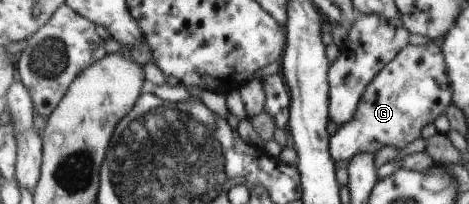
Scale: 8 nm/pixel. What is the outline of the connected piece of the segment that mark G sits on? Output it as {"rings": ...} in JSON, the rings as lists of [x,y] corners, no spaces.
{"rings":[[[430,41],[428,45],[409,44],[403,51],[399,51],[395,59],[385,65],[384,69],[381,69],[368,83],[353,119],[349,123],[341,125],[335,135],[329,138],[329,153],[336,162],[353,159],[359,153],[376,155],[376,151],[385,146],[394,146],[400,151],[421,137],[421,131],[425,125],[433,123],[437,117],[445,115],[447,107],[453,105],[452,97],[453,91],[449,85],[447,65],[445,65],[441,44],[436,41]]]}

